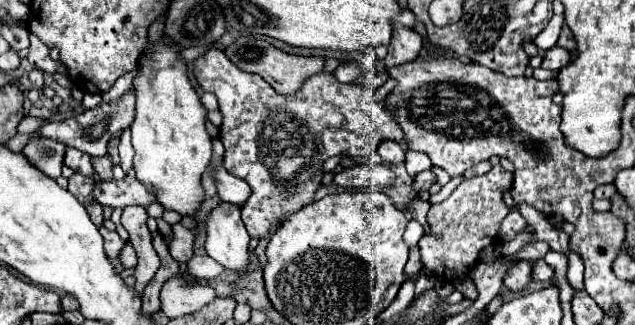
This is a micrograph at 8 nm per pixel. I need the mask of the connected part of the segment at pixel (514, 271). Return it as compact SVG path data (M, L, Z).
M519 262L515 264L507 276L505 276L505 286L511 290L511 292L521 292L523 288L527 288L529 284L533 282L531 278L531 264L529 262Z

